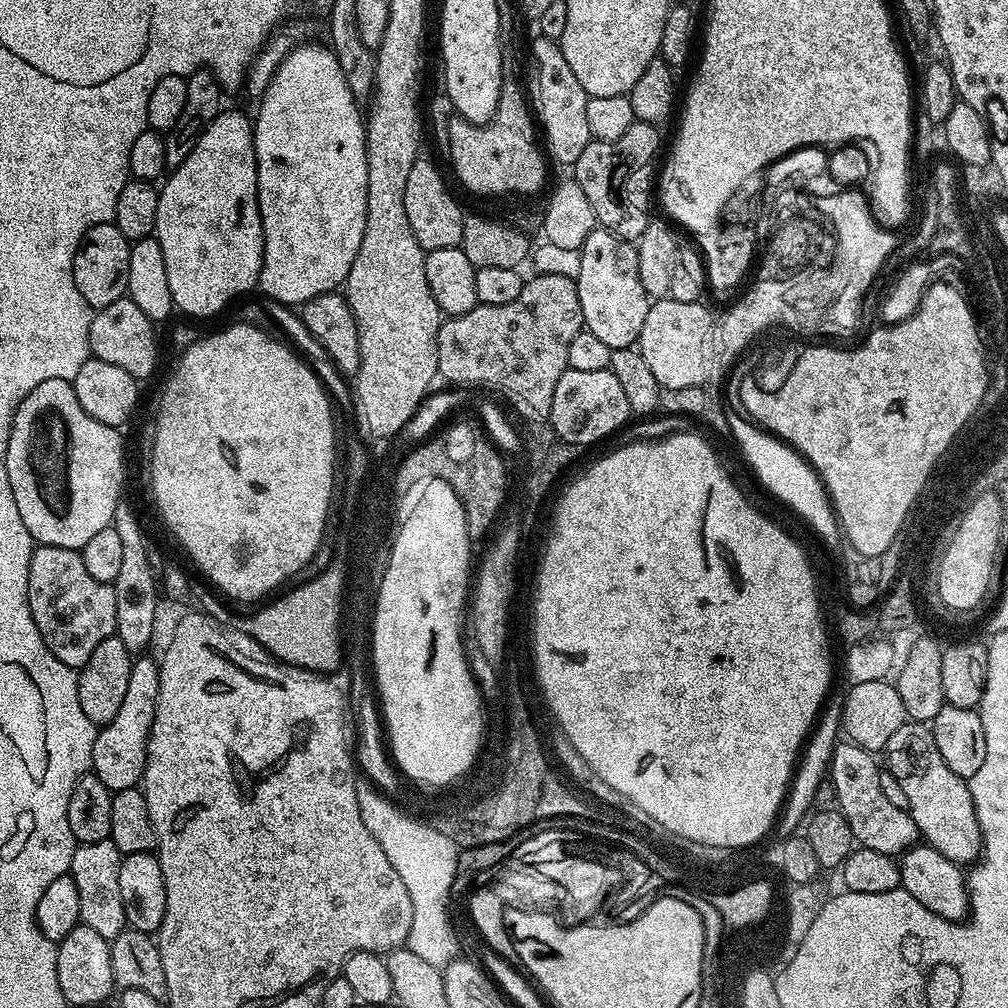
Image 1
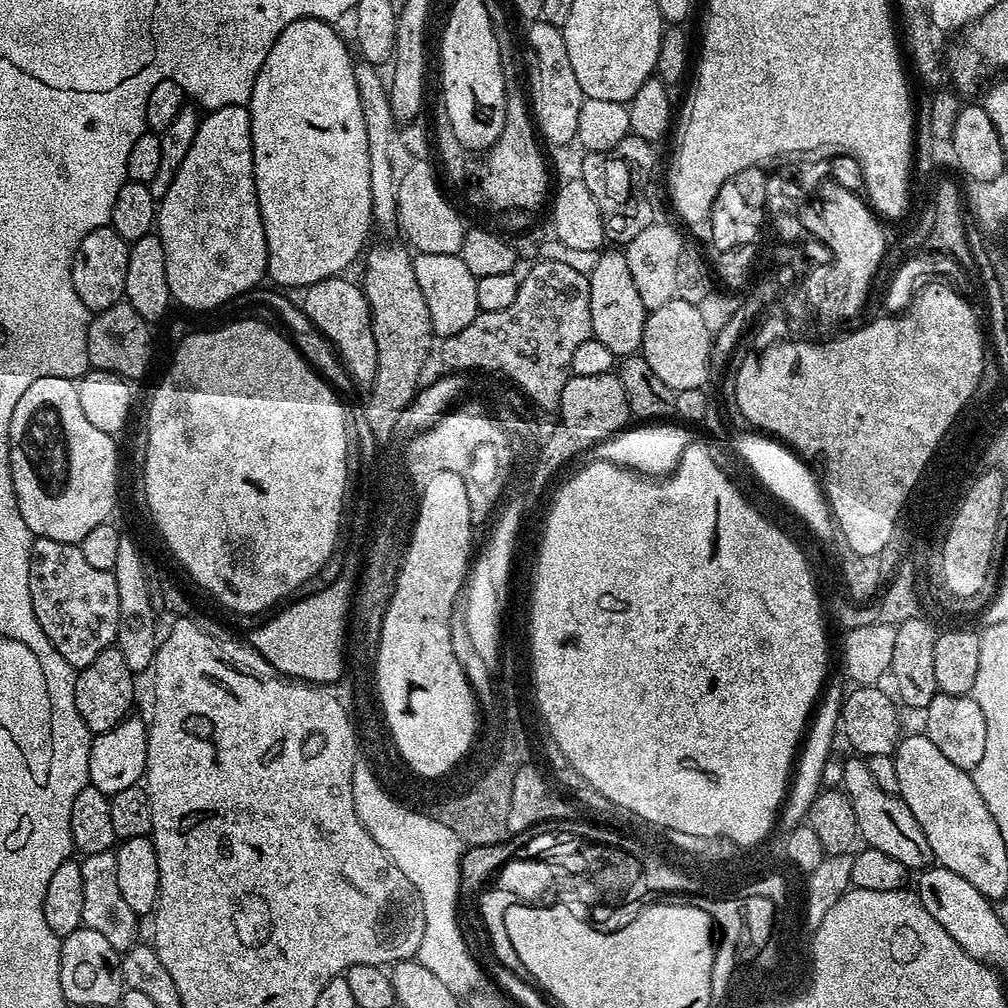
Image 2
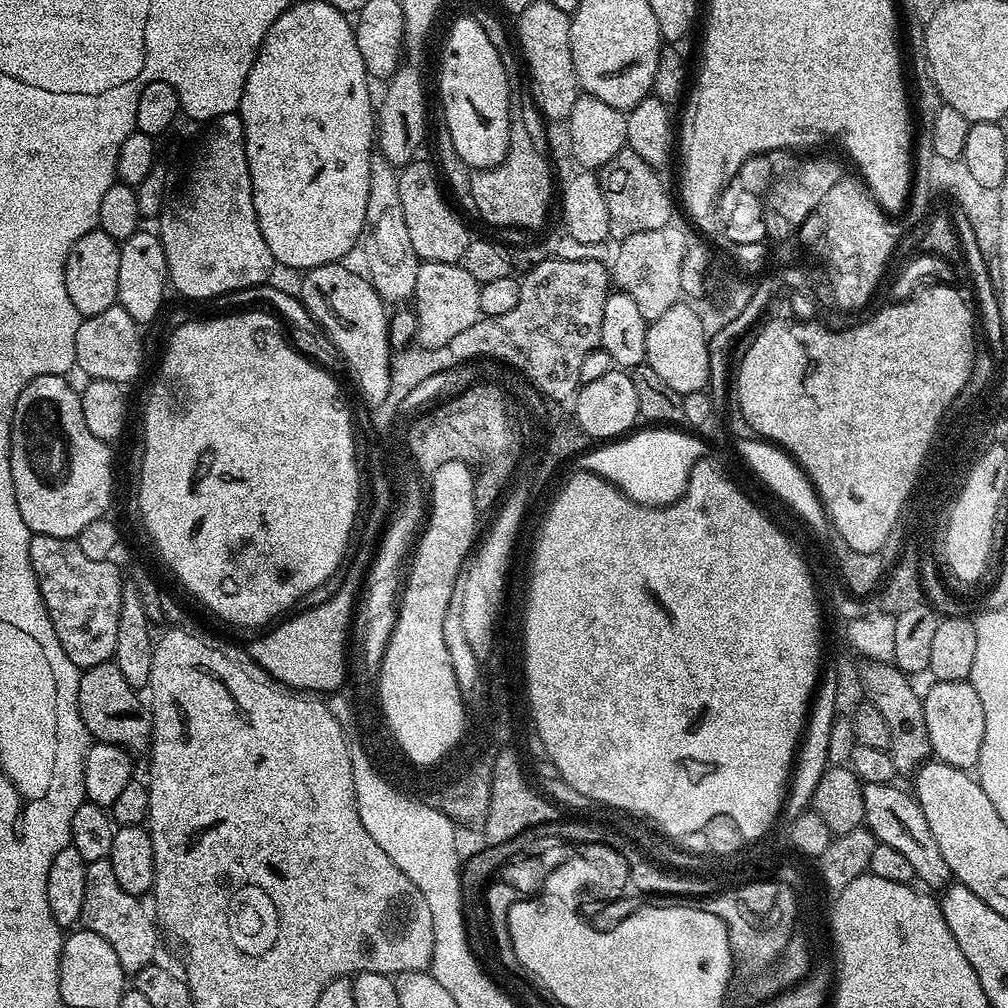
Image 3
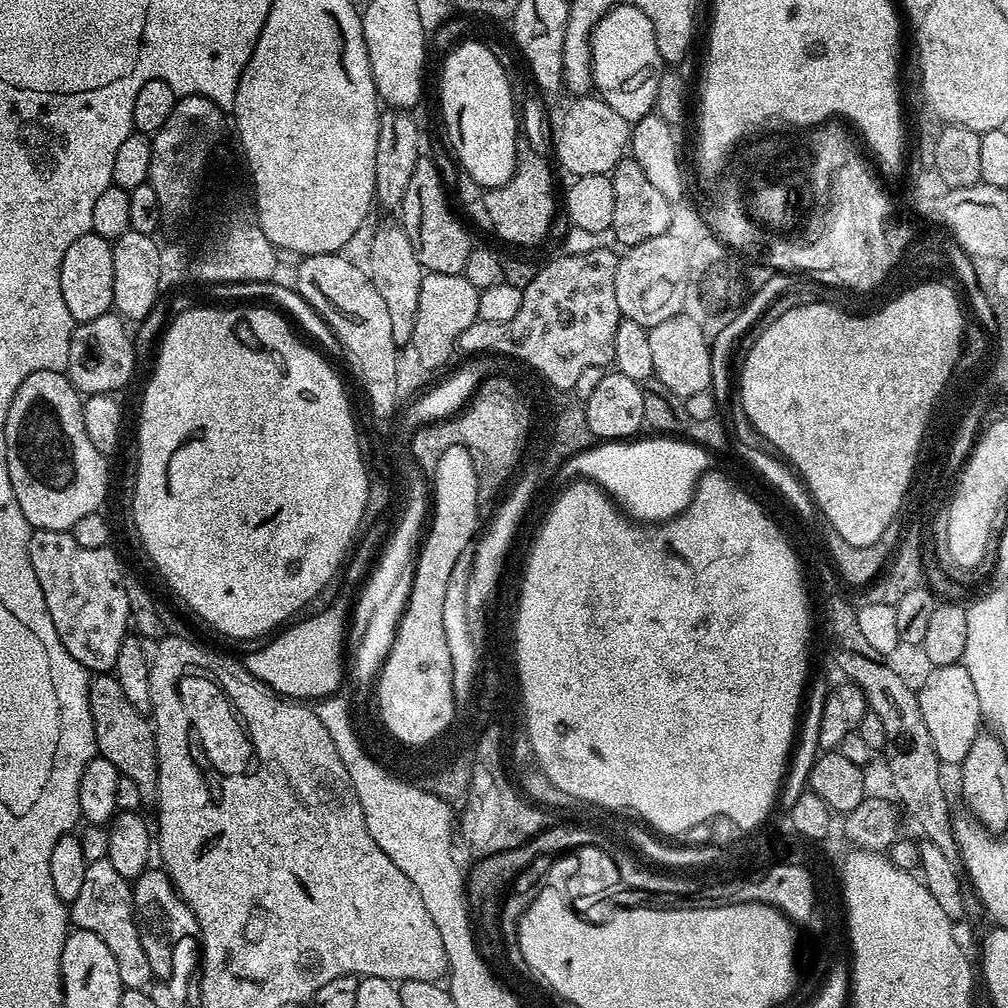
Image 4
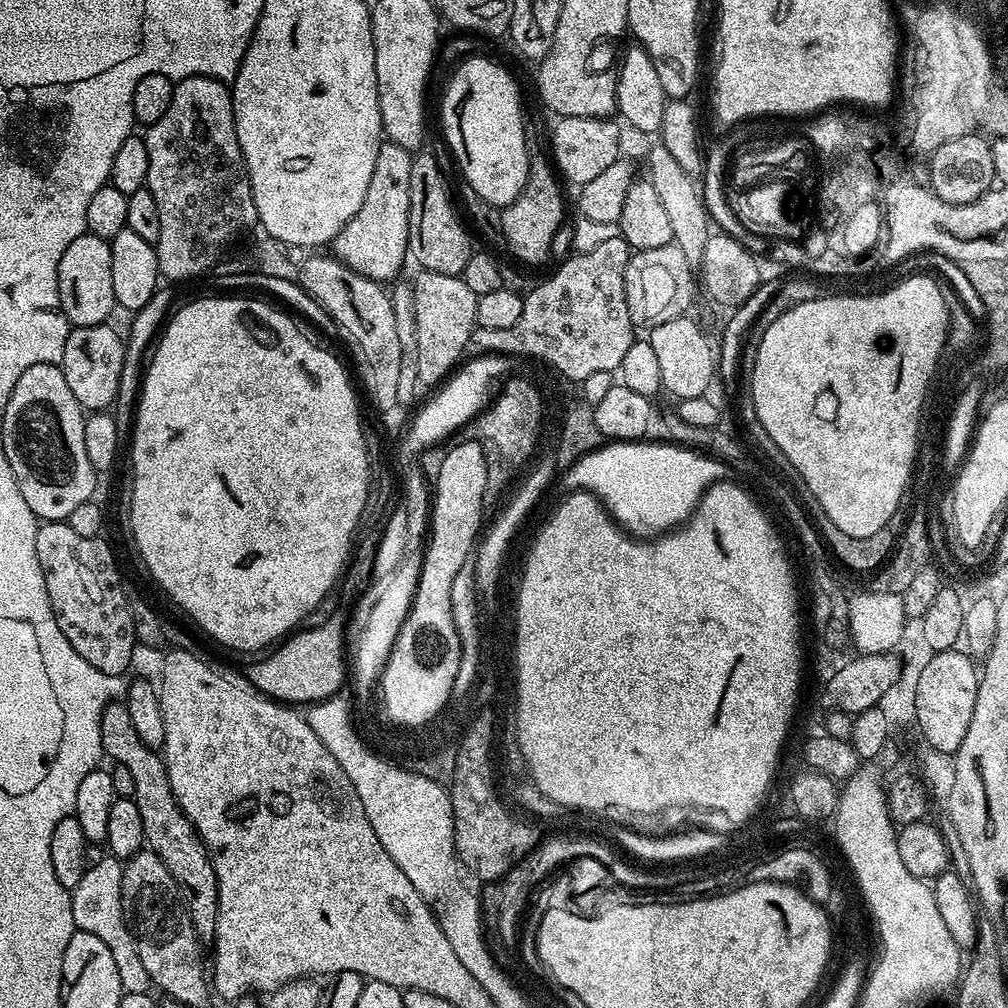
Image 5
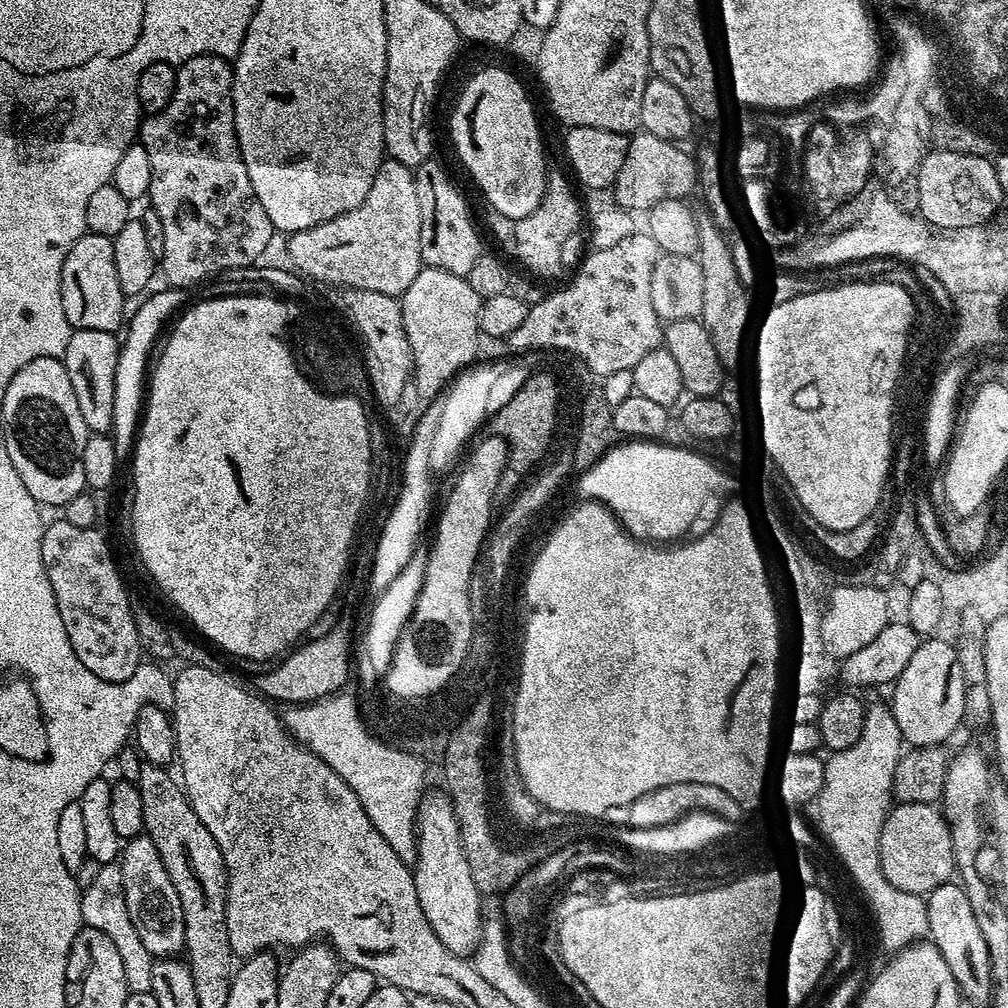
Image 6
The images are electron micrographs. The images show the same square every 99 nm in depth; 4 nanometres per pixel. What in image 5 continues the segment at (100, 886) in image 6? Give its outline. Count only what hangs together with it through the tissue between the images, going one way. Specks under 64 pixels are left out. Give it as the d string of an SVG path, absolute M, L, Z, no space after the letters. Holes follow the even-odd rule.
M105 854L96 864L88 865L86 874L82 874L82 882L70 889L72 909L77 929L86 934L95 934L110 950L114 958L114 966L118 966L118 982L122 982L125 992L142 994L153 987L150 974L146 974L146 965L142 962L142 954L138 954L136 940L122 910L122 874L124 864L111 854Z

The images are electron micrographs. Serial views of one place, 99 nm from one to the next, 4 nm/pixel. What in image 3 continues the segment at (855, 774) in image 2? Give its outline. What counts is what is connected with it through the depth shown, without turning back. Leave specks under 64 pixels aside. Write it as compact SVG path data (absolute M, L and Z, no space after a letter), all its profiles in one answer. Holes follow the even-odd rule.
M892 782L864 784L864 824L875 834L879 843L898 850L898 854L906 854L919 883L943 889L952 880L950 866L946 866L946 858L942 858L942 850L938 850L938 842L934 842L934 834L930 834L930 826L926 826L926 818L915 795L895 786Z

